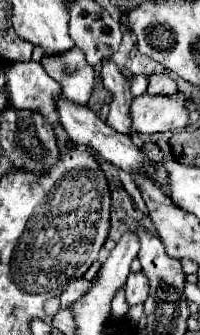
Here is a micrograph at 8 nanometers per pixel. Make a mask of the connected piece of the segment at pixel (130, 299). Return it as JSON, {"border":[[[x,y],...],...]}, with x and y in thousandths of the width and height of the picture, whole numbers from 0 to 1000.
{"border":[[[705,812],[645,818],[635,848],[625,848],[625,890],[645,913],[705,907],[735,890],[735,830]]]}

